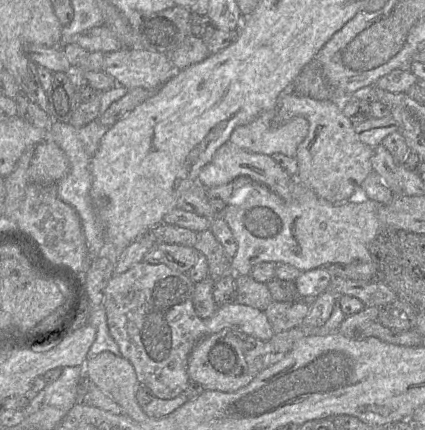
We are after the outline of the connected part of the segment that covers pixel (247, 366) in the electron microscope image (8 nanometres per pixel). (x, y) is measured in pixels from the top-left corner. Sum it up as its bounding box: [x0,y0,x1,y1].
[187,330,265,392]

